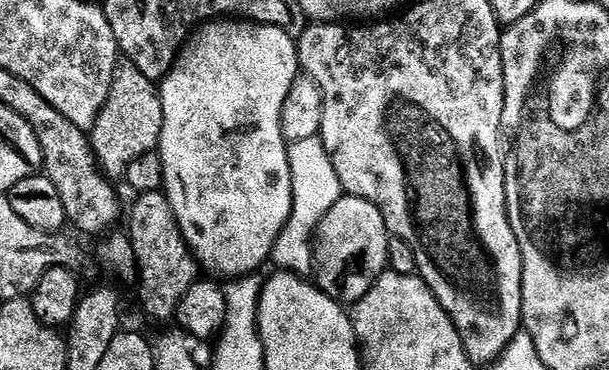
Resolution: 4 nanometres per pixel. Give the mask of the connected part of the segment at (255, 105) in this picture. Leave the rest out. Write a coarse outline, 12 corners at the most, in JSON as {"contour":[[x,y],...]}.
{"contour":[[207,21],[161,80],[164,194],[214,275],[292,213],[284,29]]}

